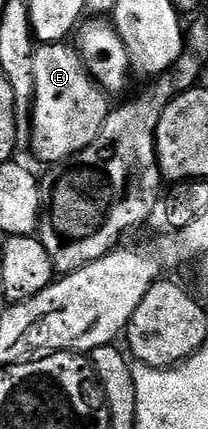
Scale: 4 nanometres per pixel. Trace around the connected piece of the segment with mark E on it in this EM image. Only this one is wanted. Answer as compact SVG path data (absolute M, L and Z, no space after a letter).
M70 42L39 43L33 63L35 103L31 107L31 145L35 155L46 165L71 159L101 133L109 110L108 92L91 77L87 64Z

